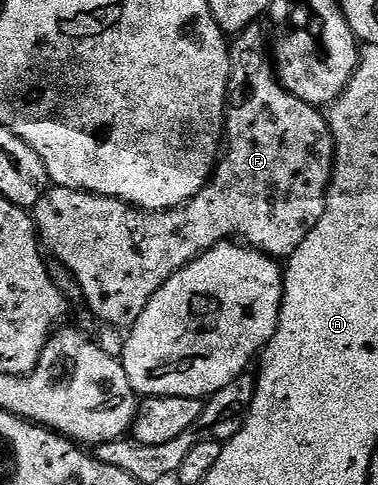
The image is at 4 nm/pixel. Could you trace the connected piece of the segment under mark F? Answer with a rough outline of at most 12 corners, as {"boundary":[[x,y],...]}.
{"boundary":[[269,31],[231,39],[226,145],[172,210],[52,186],[36,233],[109,327],[220,242],[287,260],[336,147]]}

